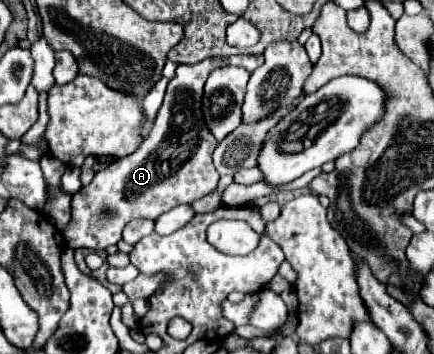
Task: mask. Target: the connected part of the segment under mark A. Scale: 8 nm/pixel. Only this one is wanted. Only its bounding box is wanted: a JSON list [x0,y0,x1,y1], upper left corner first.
[64,55,262,249]

